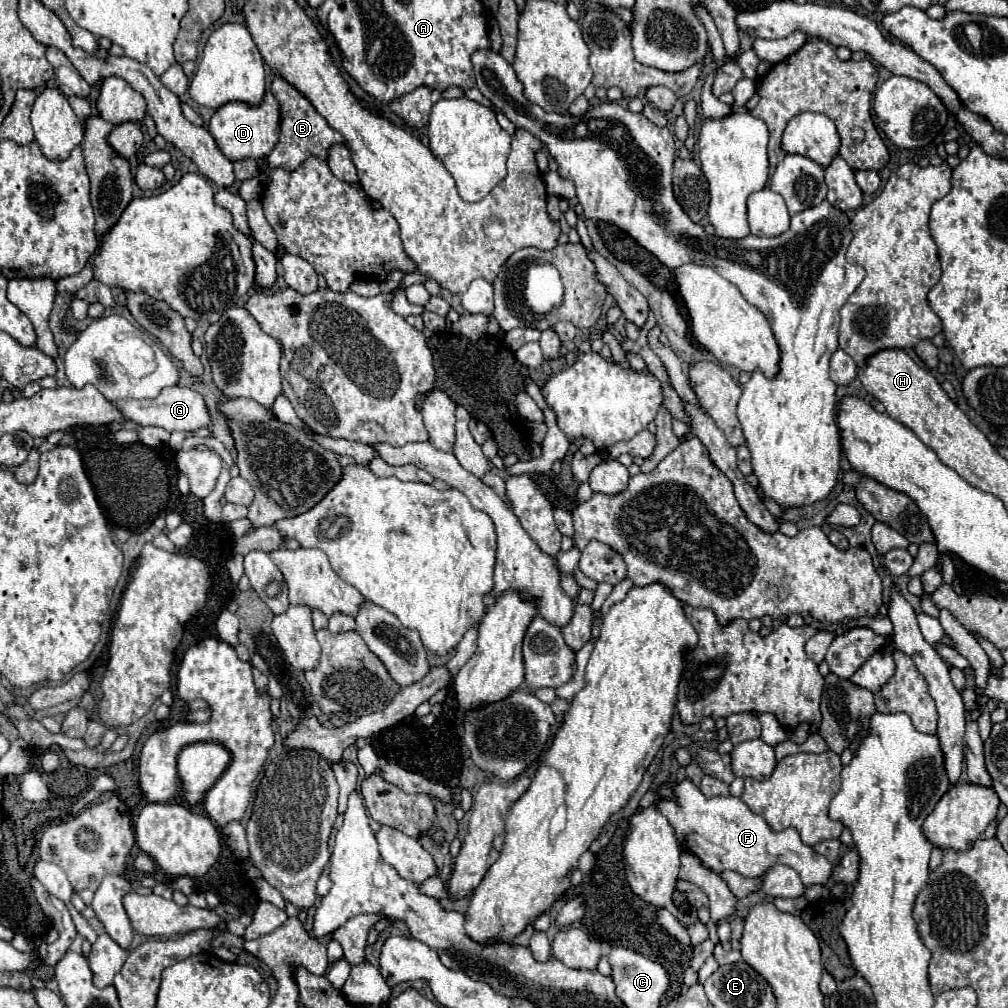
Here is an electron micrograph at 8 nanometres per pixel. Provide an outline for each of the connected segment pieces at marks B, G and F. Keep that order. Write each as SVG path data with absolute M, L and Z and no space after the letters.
M277 77L271 83L271 91L273 91L273 95L277 97L279 105L281 105L281 131L279 131L279 143L267 155L267 165L269 167L297 169L309 155L325 159L329 145L343 143L341 133L337 133L335 129L331 129L327 125L327 121L313 109L313 105L293 85L289 85L285 79Z
M169 387L169 389L163 389L159 393L159 397L155 399L143 399L143 401L137 401L137 399L129 399L129 401L113 401L115 407L133 423L139 423L139 425L155 425L155 427L163 427L167 431L181 431L181 433L189 433L189 431L197 431L201 427L209 427L211 425L211 415L209 415L209 409L205 405L205 399L189 389L189 387Z
M689 779L673 787L661 785L661 795L669 797L673 793L677 795L675 803L663 799L657 801L657 807L673 825L679 843L693 851L711 871L723 873L729 869L741 873L743 877L763 877L773 865L779 863L793 867L807 887L829 883L833 871L831 863L813 847L805 845L797 829L789 827L783 831L773 831L767 821L761 815L753 813L739 797L729 795L707 799Z

